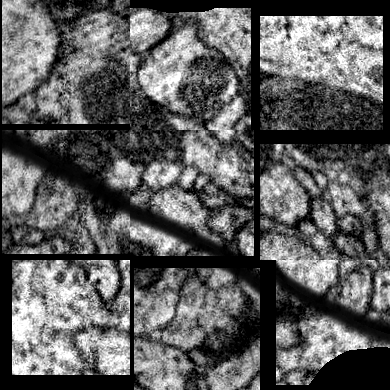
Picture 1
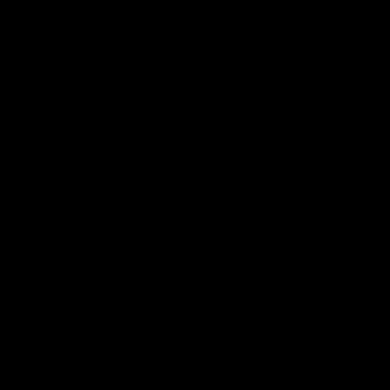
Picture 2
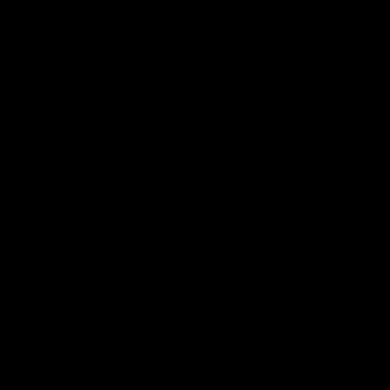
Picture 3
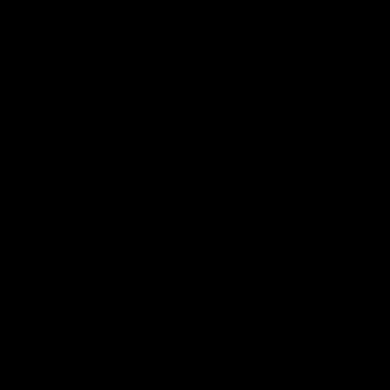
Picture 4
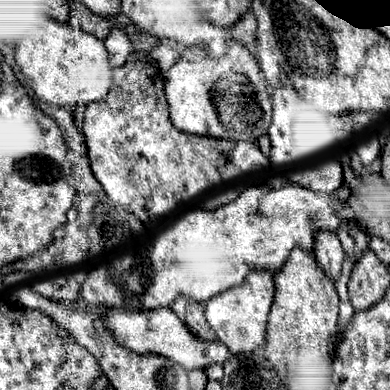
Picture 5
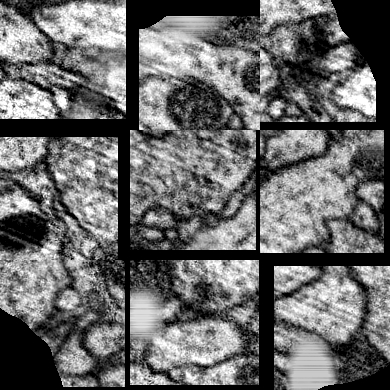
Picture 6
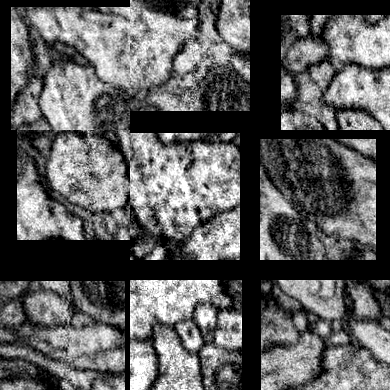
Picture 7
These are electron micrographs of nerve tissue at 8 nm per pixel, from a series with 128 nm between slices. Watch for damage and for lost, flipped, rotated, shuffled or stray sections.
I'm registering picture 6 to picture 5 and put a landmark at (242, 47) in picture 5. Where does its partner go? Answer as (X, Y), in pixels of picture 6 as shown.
(168, 48)

